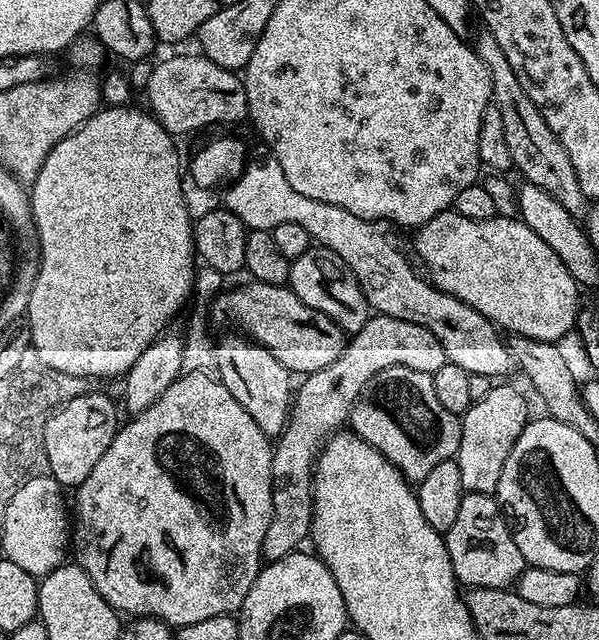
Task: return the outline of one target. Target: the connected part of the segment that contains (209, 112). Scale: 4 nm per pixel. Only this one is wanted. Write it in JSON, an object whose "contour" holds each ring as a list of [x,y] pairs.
{"contour":[[[194,55],[171,56],[168,60],[161,61],[160,64],[156,63],[145,89],[147,100],[151,103],[149,105],[151,115],[159,121],[159,125],[165,131],[176,138],[182,138],[186,132],[195,132],[198,128],[207,128],[210,124],[235,124],[238,120],[248,119],[247,99],[242,79],[228,68],[217,66],[217,62],[208,60],[206,56]]]}

